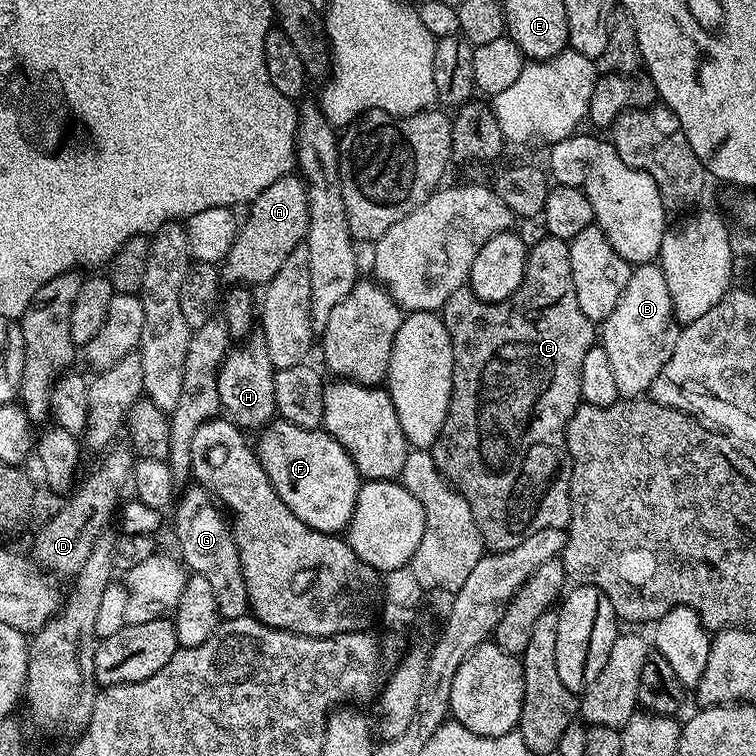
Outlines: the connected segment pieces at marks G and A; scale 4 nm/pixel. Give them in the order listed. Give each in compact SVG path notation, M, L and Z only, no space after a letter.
M199 486L191 487L185 492L183 489L174 508L176 540L180 543L181 552L179 555L195 575L204 576L206 582L210 582L215 601L220 604L220 614L223 619L245 616L249 611L246 578L242 578L242 562L238 558L238 546L232 537L229 517L208 491Z
M296 174L278 178L278 182L270 182L270 186L266 186L266 190L262 190L262 194L247 205L246 212L248 217L243 218L239 225L236 241L219 265L220 278L228 286L266 286L278 270L282 270L282 262L286 262L292 251L305 243L308 234L308 185Z

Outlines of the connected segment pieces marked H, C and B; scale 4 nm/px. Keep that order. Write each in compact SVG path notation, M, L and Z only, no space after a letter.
M253 331L247 338L229 347L218 370L218 398L223 415L241 430L259 430L271 424L277 415L274 402L275 377L263 331Z
M532 244L528 253L528 265L524 271L522 282L516 293L497 304L487 304L472 293L471 288L465 286L454 290L450 298L446 298L442 309L442 319L446 330L450 334L450 342L454 350L454 370L452 371L452 397L446 414L446 422L442 422L442 430L430 449L434 458L434 466L440 475L466 498L470 506L470 514L474 514L474 522L484 540L488 552L505 552L514 550L520 540L527 536L538 534L547 528L564 528L570 519L570 505L568 502L568 472L560 465L561 454L567 453L568 447L564 441L564 432L568 423L582 401L582 358L586 358L586 350L594 347L598 340L597 325L586 314L582 314L582 306L578 306L578 294L574 294L574 274L570 274L570 250L567 246L560 246L557 252L544 252L540 244Z
M659 263L635 265L622 298L618 298L618 306L614 306L614 314L602 321L602 347L606 350L606 358L610 358L621 398L640 398L651 389L654 378L662 374L662 366L666 366L666 362L670 362L670 354L674 354L674 342L678 342L680 330L681 325L676 323L674 306L670 302L670 286L666 286Z

